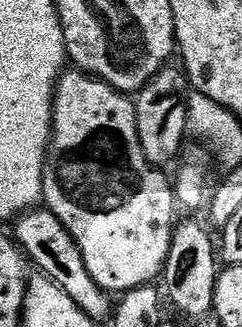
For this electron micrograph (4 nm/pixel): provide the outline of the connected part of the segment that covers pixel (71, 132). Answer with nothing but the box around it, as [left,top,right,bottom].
[42,69,177,293]

